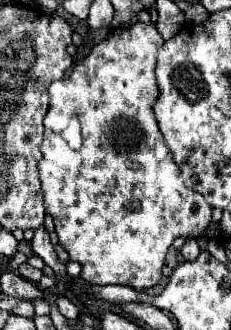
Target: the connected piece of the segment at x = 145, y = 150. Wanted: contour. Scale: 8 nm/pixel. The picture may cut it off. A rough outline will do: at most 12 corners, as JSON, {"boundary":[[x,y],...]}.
{"boundary":[[151,23],[49,85],[41,195],[91,285],[161,279],[213,207],[155,123]]}

